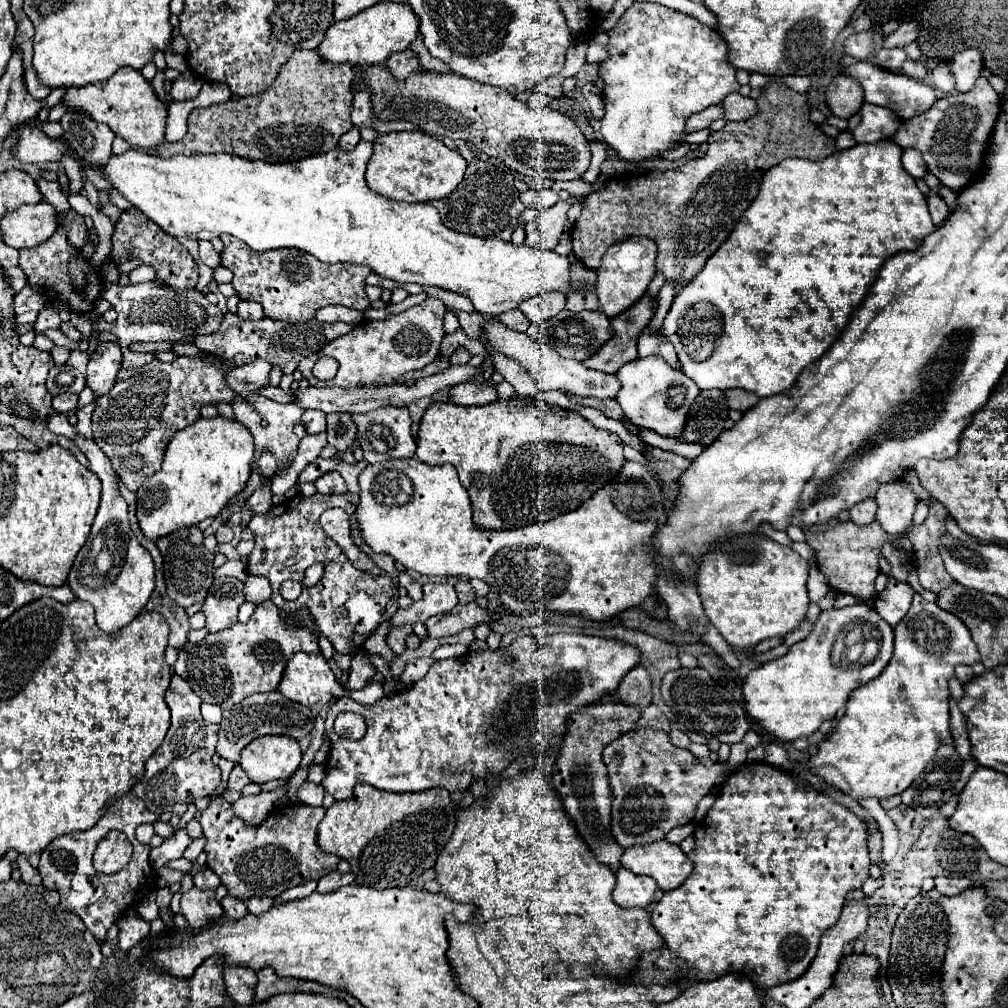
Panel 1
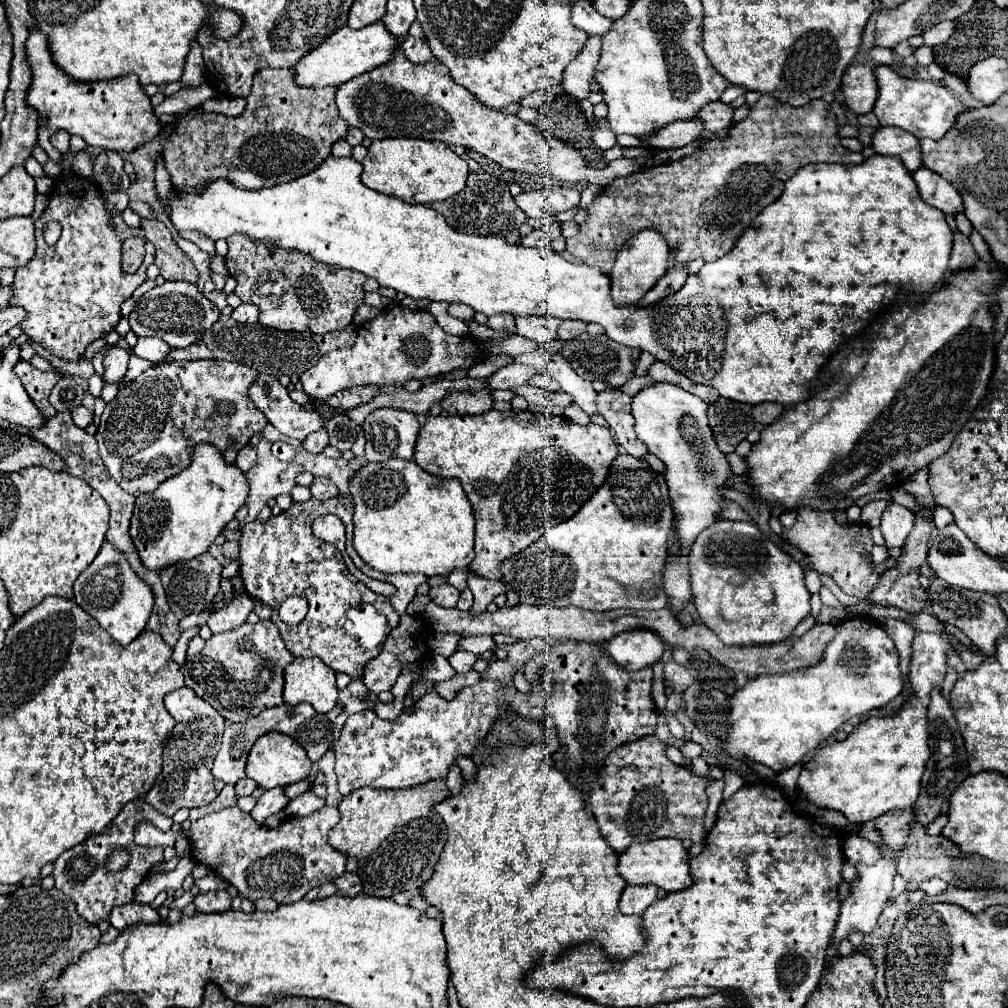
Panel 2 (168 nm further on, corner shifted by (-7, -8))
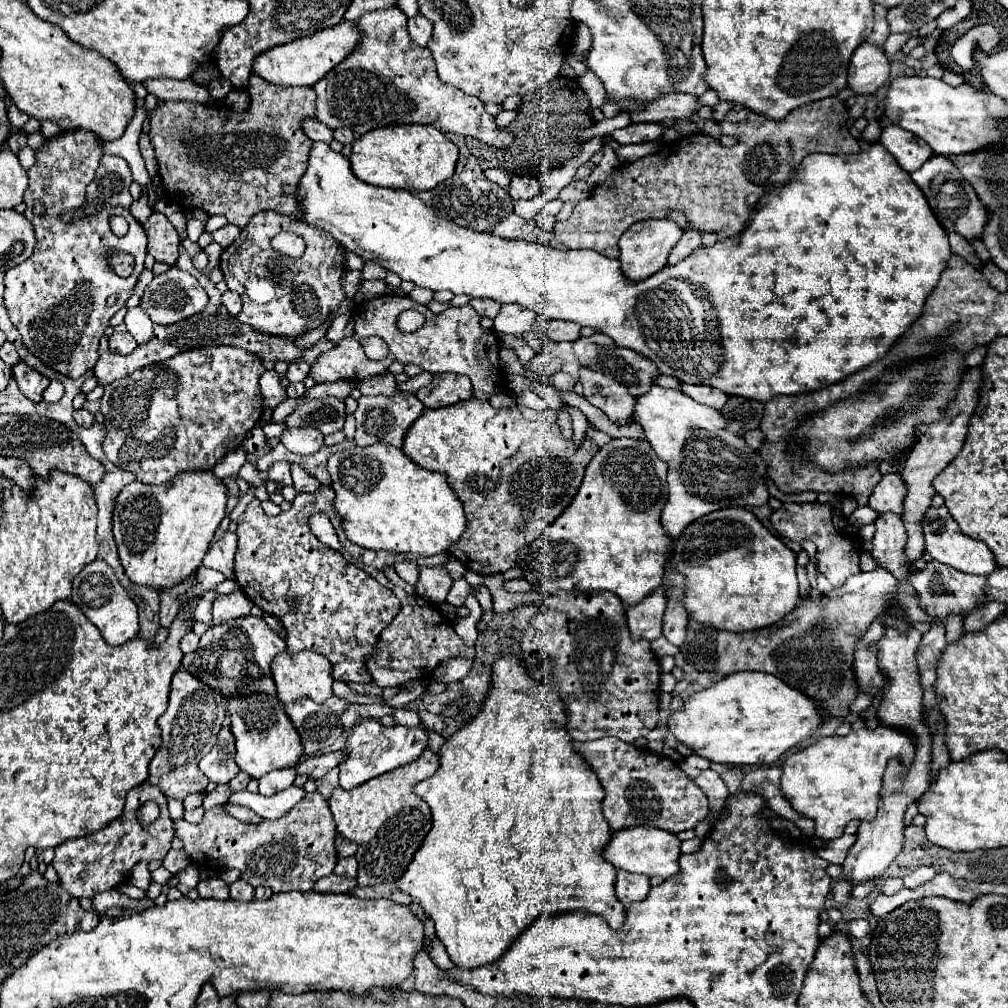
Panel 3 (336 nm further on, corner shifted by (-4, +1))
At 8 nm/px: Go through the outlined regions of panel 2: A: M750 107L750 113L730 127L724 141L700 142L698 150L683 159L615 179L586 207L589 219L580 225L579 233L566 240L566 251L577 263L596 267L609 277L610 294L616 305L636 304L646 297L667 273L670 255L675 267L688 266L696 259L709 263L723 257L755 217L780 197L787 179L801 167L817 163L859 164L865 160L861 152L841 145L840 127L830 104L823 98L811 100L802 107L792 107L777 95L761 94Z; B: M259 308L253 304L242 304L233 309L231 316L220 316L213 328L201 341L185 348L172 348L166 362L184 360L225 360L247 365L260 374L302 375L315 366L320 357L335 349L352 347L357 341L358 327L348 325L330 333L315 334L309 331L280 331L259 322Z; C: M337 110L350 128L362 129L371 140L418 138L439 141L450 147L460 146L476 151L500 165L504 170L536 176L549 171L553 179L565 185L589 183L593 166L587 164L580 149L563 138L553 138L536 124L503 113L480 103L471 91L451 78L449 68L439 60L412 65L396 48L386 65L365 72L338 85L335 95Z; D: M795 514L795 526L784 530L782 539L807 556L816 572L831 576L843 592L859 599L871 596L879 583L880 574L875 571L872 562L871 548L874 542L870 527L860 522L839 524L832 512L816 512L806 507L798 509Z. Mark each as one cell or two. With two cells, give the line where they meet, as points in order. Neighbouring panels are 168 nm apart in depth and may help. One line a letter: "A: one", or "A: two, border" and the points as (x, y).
A: two, border (670, 254), (666, 242), (656, 230), (643, 229), (634, 234), (620, 248), (608, 276)
B: two, border (229, 317), (243, 323), (258, 322)
C: one
D: one

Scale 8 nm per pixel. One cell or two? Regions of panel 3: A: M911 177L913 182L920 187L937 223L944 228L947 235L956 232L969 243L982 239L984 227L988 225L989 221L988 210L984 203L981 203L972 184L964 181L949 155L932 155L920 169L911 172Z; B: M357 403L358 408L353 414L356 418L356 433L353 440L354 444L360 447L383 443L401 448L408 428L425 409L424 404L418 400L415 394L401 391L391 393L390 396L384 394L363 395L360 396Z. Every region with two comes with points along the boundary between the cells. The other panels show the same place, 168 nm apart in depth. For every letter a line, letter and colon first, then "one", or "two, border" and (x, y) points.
A: one
B: one

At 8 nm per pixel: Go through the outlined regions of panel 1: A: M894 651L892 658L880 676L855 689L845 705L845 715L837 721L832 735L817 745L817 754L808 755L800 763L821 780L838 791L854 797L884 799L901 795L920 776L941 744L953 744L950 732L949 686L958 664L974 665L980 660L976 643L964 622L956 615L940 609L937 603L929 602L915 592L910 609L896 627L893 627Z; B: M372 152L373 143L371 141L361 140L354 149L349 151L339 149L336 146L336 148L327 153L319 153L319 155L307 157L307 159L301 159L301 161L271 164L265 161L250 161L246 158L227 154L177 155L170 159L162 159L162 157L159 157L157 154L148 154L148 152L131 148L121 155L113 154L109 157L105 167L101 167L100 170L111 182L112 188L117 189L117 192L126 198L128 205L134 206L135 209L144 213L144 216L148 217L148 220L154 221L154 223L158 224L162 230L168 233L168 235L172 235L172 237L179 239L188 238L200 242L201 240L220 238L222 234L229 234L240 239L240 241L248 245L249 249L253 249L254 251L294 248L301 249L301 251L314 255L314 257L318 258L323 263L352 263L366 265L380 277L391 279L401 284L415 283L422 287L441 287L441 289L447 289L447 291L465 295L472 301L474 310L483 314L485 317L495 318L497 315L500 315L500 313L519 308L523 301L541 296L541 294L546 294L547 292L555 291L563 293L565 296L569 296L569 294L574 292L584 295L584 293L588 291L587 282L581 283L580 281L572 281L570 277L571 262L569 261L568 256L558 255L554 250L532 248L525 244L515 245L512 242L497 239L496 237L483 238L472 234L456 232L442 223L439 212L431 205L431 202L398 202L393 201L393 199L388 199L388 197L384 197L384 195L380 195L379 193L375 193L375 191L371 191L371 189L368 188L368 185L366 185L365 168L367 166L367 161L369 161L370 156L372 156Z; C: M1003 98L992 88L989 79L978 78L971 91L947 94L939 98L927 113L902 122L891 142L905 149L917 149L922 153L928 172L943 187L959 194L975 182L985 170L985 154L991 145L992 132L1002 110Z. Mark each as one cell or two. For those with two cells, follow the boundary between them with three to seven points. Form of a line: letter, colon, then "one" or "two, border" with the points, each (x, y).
A: one
B: one
C: one

